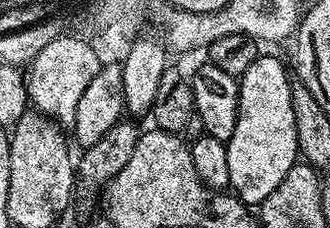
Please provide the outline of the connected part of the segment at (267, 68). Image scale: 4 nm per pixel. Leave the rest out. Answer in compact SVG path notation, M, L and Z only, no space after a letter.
M260 55L244 71L238 82L238 118L236 131L232 131L232 139L226 142L228 151L228 179L229 188L235 197L248 207L258 207L276 187L280 187L284 175L292 171L292 167L299 160L298 140L296 139L296 115L292 113L292 91L290 90L291 74L274 57Z

